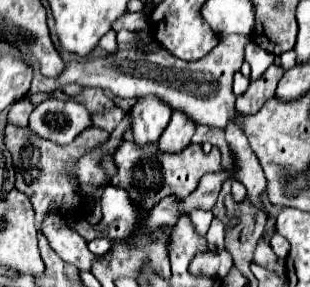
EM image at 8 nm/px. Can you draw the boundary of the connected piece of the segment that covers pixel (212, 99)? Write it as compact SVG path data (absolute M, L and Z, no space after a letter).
M238 34L224 36L220 44L198 62L182 62L174 58L168 50L158 52L142 52L138 48L116 50L106 58L70 62L66 70L56 78L56 82L60 88L66 84L102 90L108 88L114 96L120 98L142 98L152 94L168 102L174 110L184 110L184 114L192 118L196 124L226 128L226 124L236 118L232 80L234 80L234 54L238 44L246 44L246 36Z

